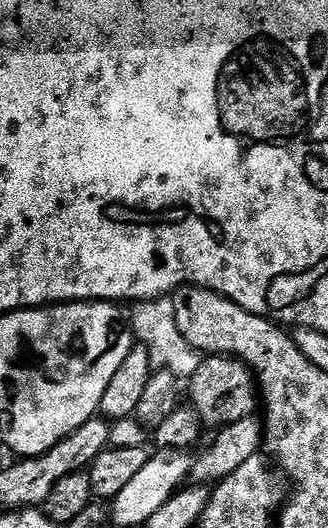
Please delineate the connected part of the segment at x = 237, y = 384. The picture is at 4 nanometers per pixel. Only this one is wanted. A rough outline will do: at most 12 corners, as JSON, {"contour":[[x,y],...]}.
{"contour":[[233,356],[200,359],[185,392],[208,429],[257,412],[256,377]]}

